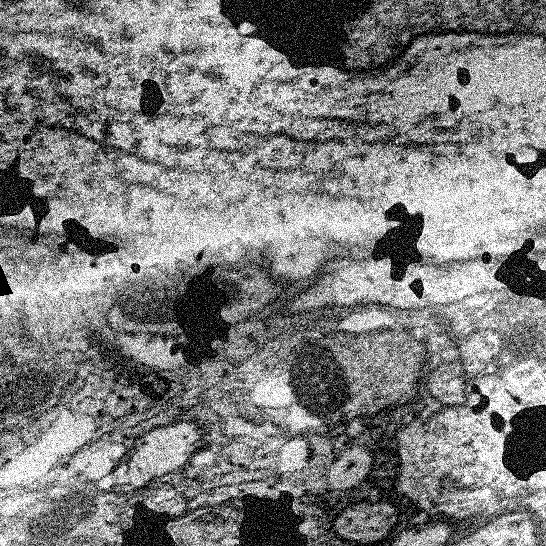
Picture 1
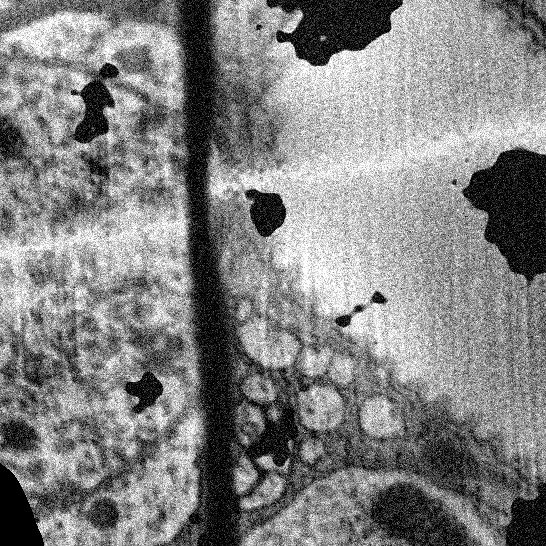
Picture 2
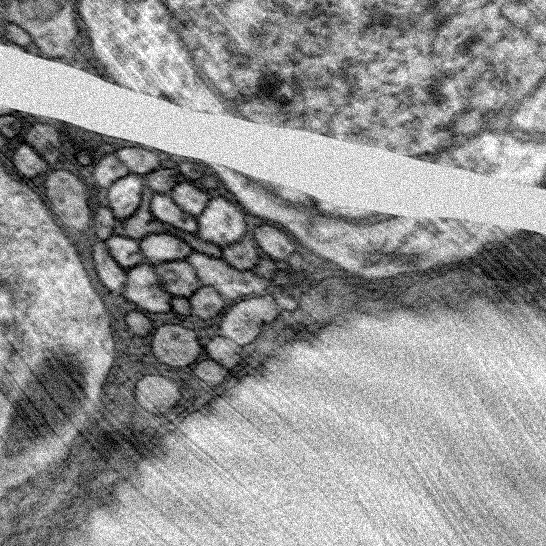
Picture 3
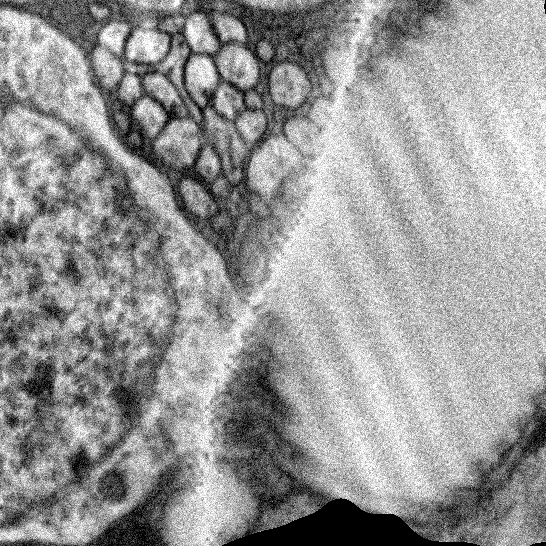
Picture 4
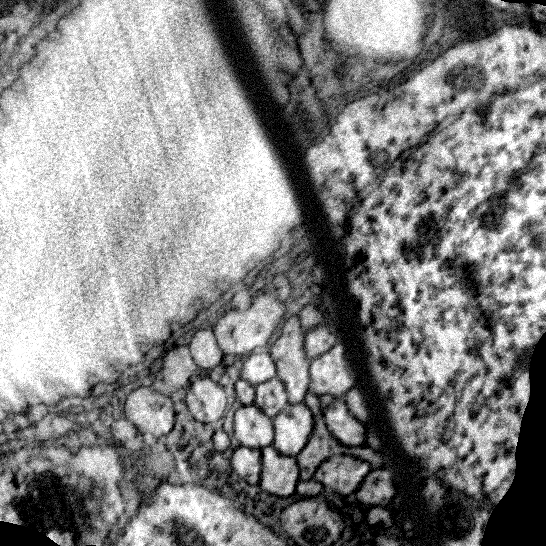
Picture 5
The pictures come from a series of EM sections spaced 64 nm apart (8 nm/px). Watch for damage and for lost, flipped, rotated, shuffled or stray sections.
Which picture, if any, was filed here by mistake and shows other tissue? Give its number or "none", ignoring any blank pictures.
1

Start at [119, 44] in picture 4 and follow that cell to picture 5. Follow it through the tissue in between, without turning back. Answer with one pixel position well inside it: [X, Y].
[376, 489]

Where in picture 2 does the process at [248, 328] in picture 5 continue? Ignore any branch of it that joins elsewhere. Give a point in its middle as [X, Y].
[271, 348]

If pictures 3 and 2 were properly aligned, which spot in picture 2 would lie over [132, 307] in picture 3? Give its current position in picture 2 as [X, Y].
[297, 458]

